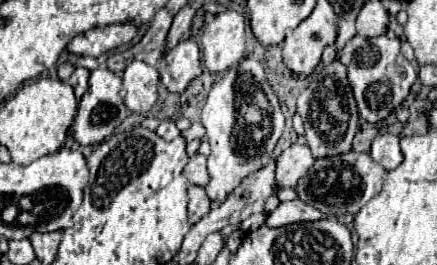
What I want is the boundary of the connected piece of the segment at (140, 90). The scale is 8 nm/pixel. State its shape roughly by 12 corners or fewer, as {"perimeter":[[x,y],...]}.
{"perimeter":[[145,62],[123,72],[123,100],[147,114],[157,102],[159,74]]}

